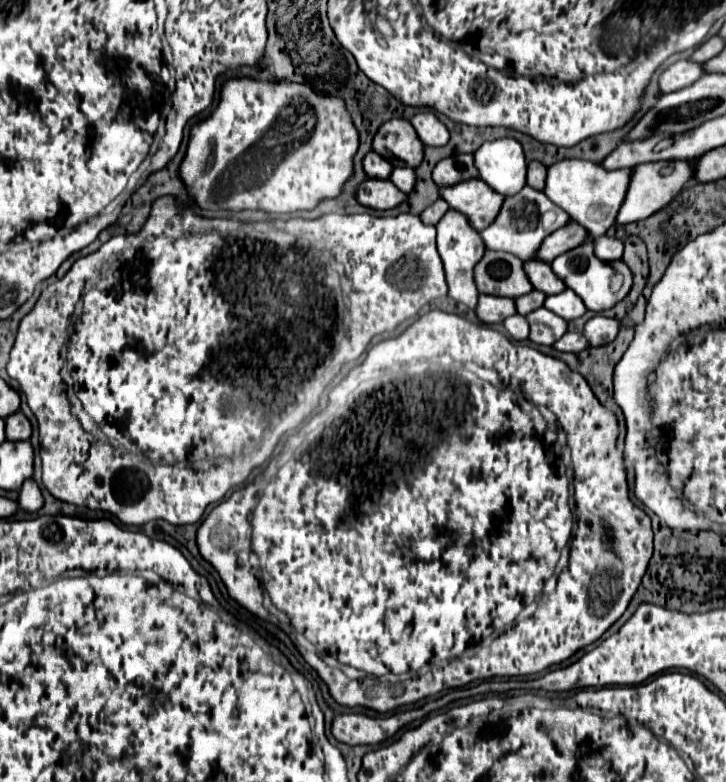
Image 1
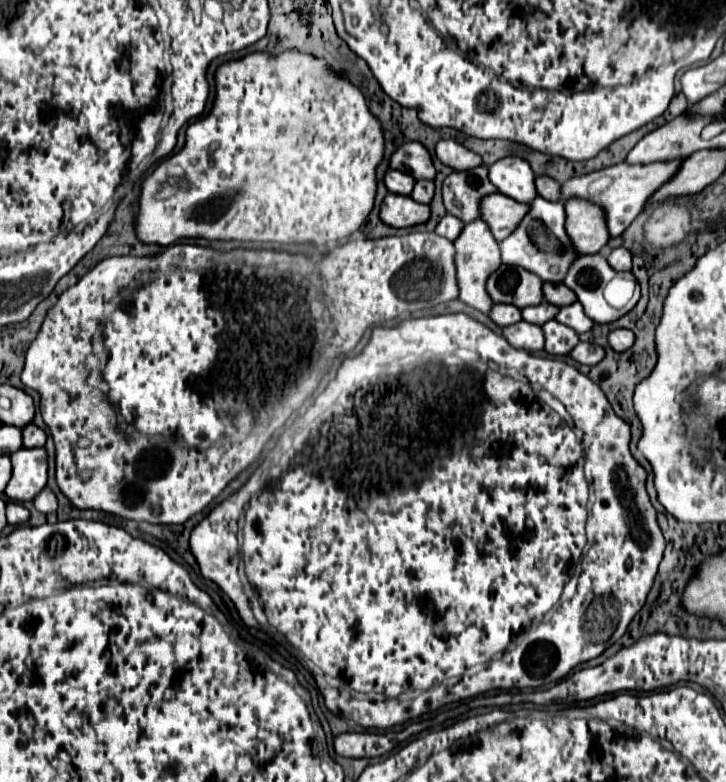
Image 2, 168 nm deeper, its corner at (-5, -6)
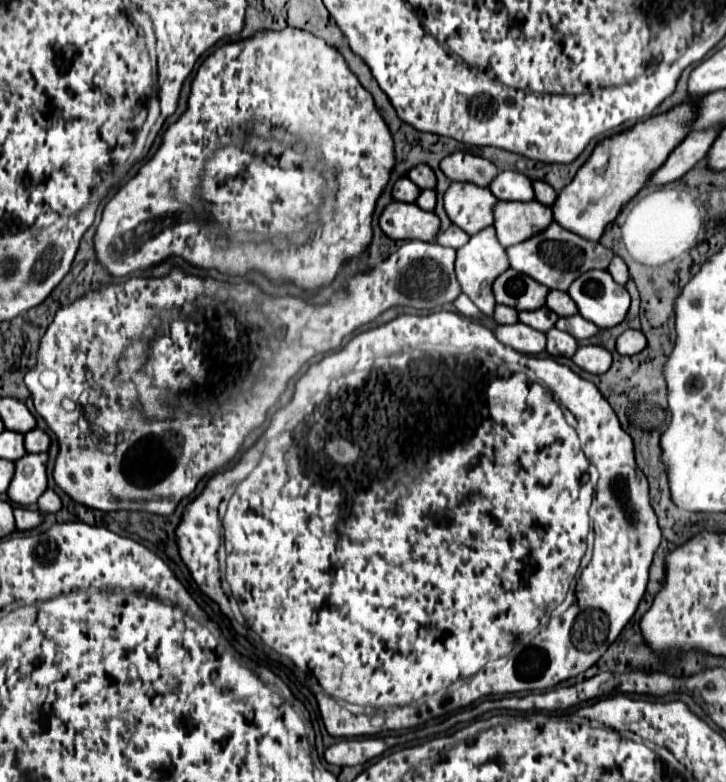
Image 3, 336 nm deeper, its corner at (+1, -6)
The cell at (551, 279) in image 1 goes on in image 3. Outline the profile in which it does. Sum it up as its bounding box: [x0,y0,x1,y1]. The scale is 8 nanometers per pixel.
[547,290,577,316]

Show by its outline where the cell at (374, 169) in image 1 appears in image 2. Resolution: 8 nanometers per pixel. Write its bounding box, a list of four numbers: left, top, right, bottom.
[385,170,413,196]

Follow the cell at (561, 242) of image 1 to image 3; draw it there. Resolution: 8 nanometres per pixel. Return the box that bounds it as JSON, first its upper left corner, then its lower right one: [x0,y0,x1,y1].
[551,96,699,240]

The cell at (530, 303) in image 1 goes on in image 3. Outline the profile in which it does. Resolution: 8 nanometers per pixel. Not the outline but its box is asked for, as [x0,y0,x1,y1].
[519,306,559,332]

